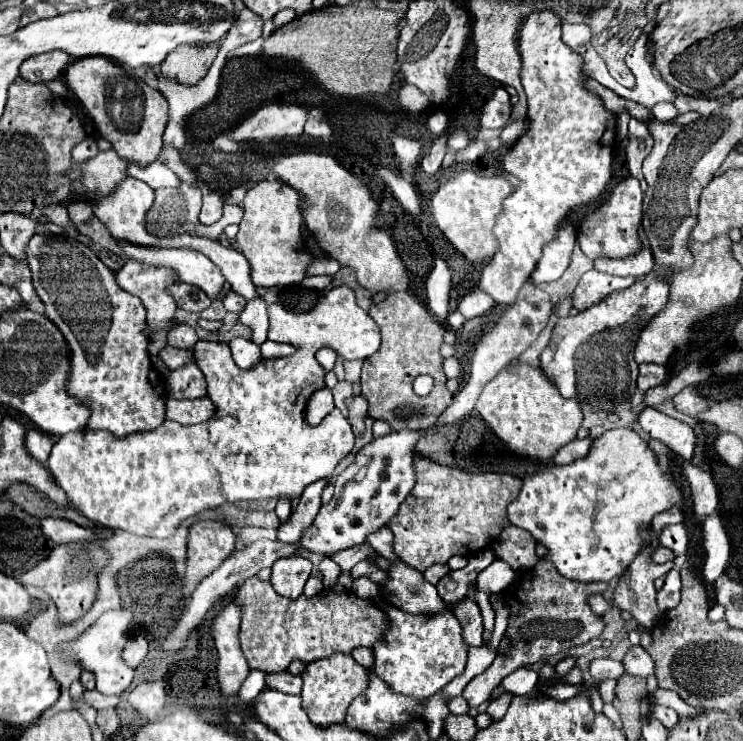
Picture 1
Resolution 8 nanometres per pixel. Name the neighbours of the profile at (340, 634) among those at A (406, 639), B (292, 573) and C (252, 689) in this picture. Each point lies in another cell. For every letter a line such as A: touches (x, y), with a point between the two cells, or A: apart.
A: touches (387, 623)
B: touches (283, 595)
C: touches (259, 669)

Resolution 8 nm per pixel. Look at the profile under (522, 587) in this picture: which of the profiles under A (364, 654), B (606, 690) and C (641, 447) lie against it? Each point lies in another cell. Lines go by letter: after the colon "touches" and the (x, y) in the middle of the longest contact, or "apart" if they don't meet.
A: apart
B: apart
C: touches (569, 577)

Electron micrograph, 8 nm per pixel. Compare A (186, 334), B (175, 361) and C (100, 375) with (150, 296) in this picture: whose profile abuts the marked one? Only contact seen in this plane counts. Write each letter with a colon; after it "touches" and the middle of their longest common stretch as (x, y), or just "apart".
A: touches (166, 337)
B: touches (161, 359)
C: touches (145, 316)

